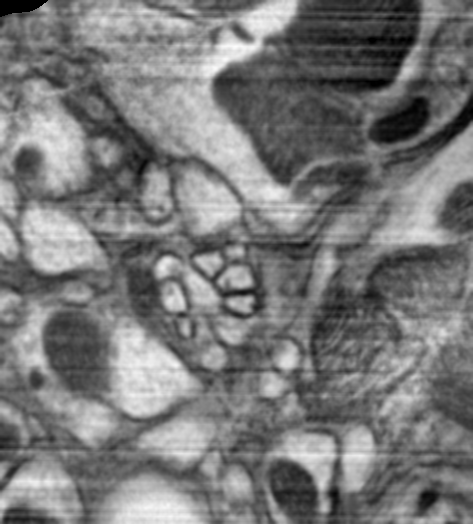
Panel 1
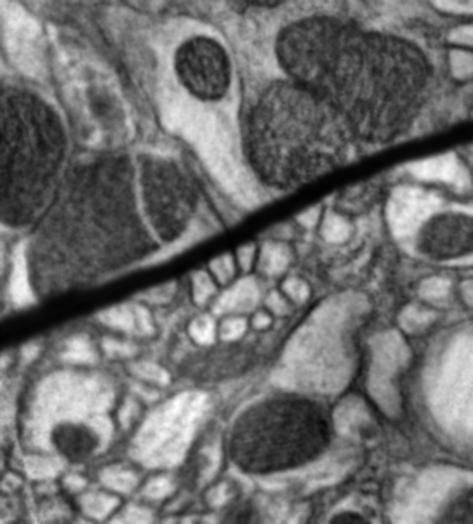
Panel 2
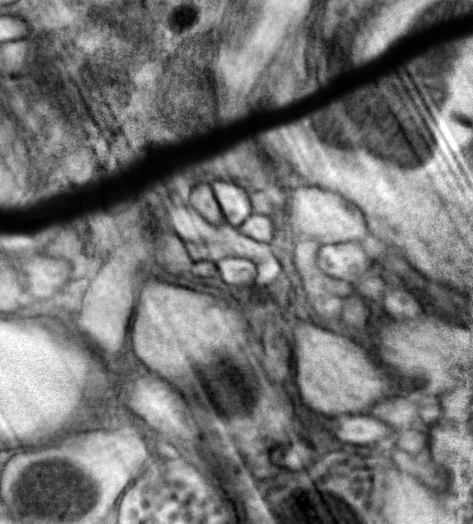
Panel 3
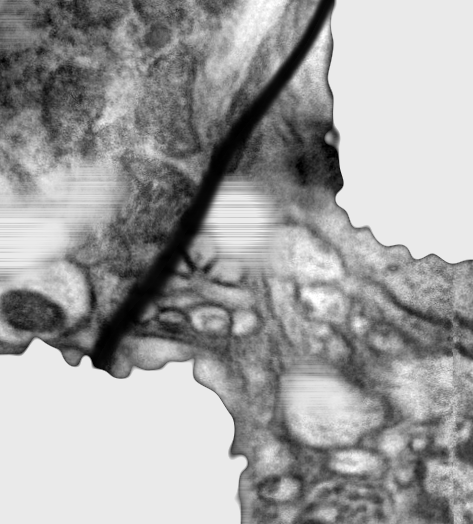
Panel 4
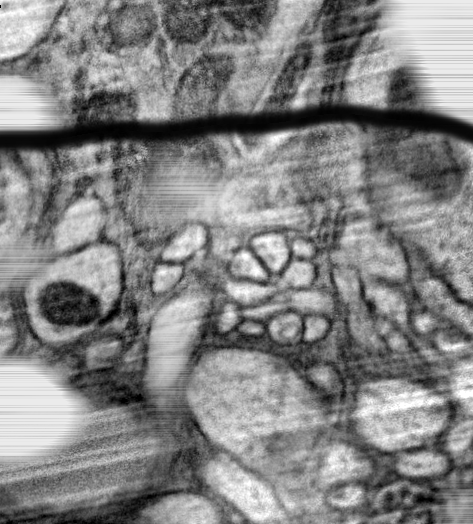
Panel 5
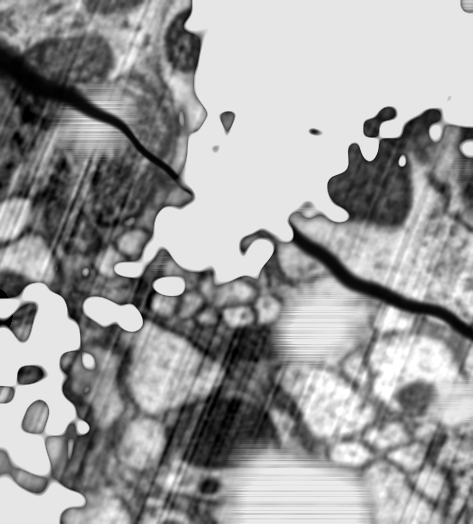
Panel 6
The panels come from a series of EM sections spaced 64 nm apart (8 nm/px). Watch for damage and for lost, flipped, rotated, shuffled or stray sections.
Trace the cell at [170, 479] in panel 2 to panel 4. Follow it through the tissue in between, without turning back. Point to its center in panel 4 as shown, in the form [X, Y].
[355, 462]

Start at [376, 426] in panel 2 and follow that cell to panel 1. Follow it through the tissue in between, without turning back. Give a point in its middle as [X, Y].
[92, 423]

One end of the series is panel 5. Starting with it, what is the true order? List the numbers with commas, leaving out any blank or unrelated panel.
5, 4, 3, 1, 6, 2

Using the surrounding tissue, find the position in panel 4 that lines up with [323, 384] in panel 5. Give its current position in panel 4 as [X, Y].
[256, 380]

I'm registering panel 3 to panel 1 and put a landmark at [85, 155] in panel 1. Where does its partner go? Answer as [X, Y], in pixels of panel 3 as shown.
[403, 320]

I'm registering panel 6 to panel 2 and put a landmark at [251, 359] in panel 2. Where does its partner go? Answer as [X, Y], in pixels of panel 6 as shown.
[225, 348]

